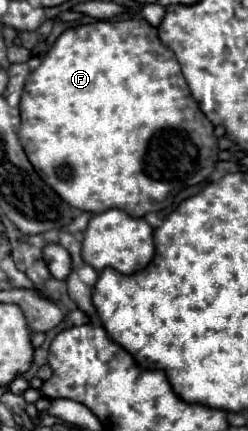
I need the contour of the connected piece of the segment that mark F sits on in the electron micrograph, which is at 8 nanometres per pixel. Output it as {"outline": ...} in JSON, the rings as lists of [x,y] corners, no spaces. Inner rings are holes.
{"outline":[[[130,17],[130,19],[120,19],[120,21],[96,21],[90,25],[78,25],[66,29],[56,43],[50,47],[46,53],[42,65],[30,73],[24,93],[20,99],[20,113],[22,113],[22,125],[20,125],[20,143],[34,165],[36,173],[48,183],[68,205],[90,211],[90,213],[102,213],[112,207],[120,207],[122,211],[128,211],[132,217],[144,217],[148,211],[162,211],[164,201],[168,193],[174,189],[176,193],[182,191],[184,187],[198,185],[210,177],[218,163],[218,137],[214,135],[214,125],[204,119],[204,113],[200,111],[198,103],[192,99],[192,93],[188,89],[188,83],[180,71],[180,63],[176,61],[176,55],[160,43],[158,29],[152,27],[148,21]]]}

